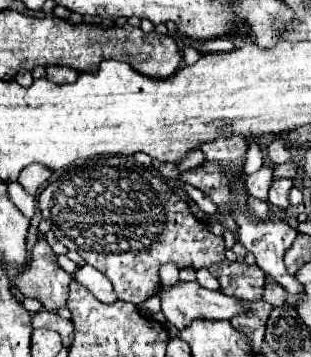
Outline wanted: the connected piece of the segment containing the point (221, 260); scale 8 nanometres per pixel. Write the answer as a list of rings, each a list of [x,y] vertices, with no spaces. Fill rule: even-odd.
[[[108,156],[98,160],[88,160],[66,168],[54,182],[50,182],[38,196],[38,206],[42,218],[50,220],[54,236],[68,248],[78,252],[90,266],[100,270],[112,284],[120,300],[142,304],[148,296],[158,292],[160,276],[158,268],[166,262],[176,262],[180,268],[206,268],[218,278],[222,292],[242,300],[260,300],[264,290],[264,272],[258,266],[246,262],[230,262],[226,258],[226,246],[222,236],[214,236],[208,226],[196,220],[188,204],[174,192],[174,188],[164,182],[162,176],[146,166],[130,162],[128,156]]]

